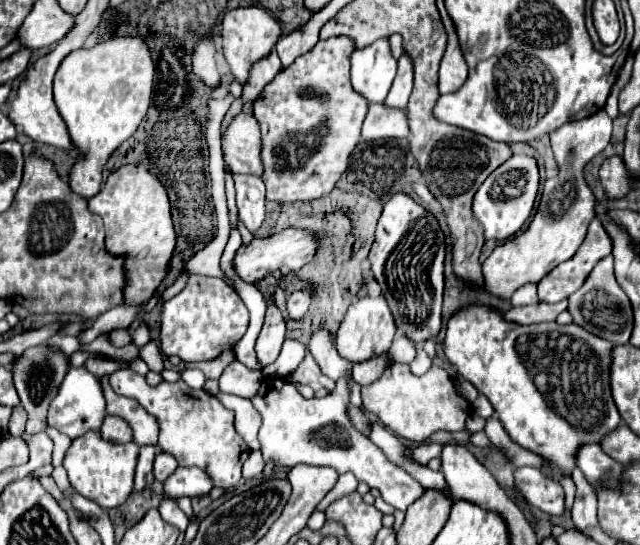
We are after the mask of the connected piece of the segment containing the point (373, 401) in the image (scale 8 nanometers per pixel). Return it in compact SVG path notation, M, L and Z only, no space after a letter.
M391 363L379 381L361 389L361 397L365 411L377 415L379 421L401 439L415 443L423 443L437 431L461 431L471 413L471 403L455 393L449 373L435 365L425 375L417 377L409 371L409 365Z

